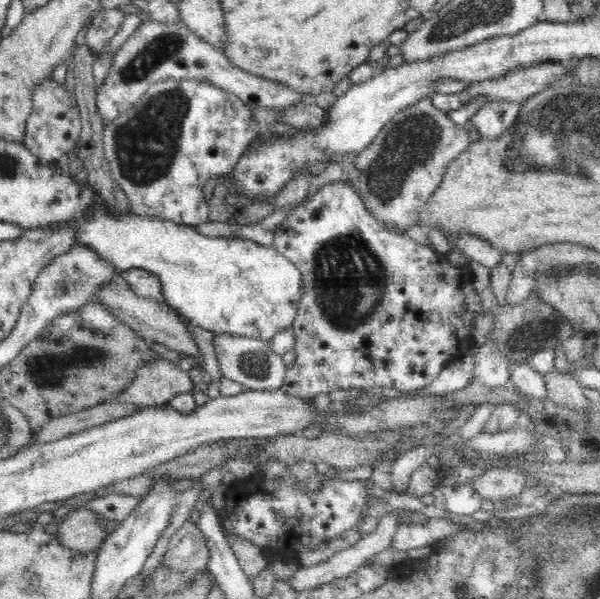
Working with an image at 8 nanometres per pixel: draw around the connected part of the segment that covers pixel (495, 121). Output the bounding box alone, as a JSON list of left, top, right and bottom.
[469,101,520,138]

